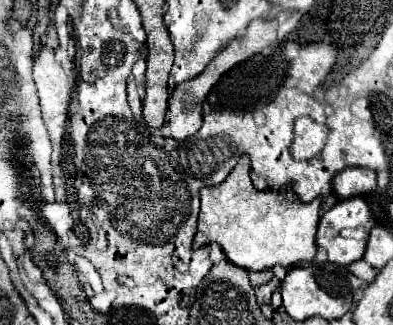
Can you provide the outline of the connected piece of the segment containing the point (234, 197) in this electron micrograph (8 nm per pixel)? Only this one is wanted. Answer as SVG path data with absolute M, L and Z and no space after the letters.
M243 154L221 184L201 188L201 212L193 248L217 242L227 260L247 270L267 270L277 264L283 268L309 264L317 254L315 232L321 202L321 198L301 202L289 184L279 190L257 190L249 178L249 156Z

